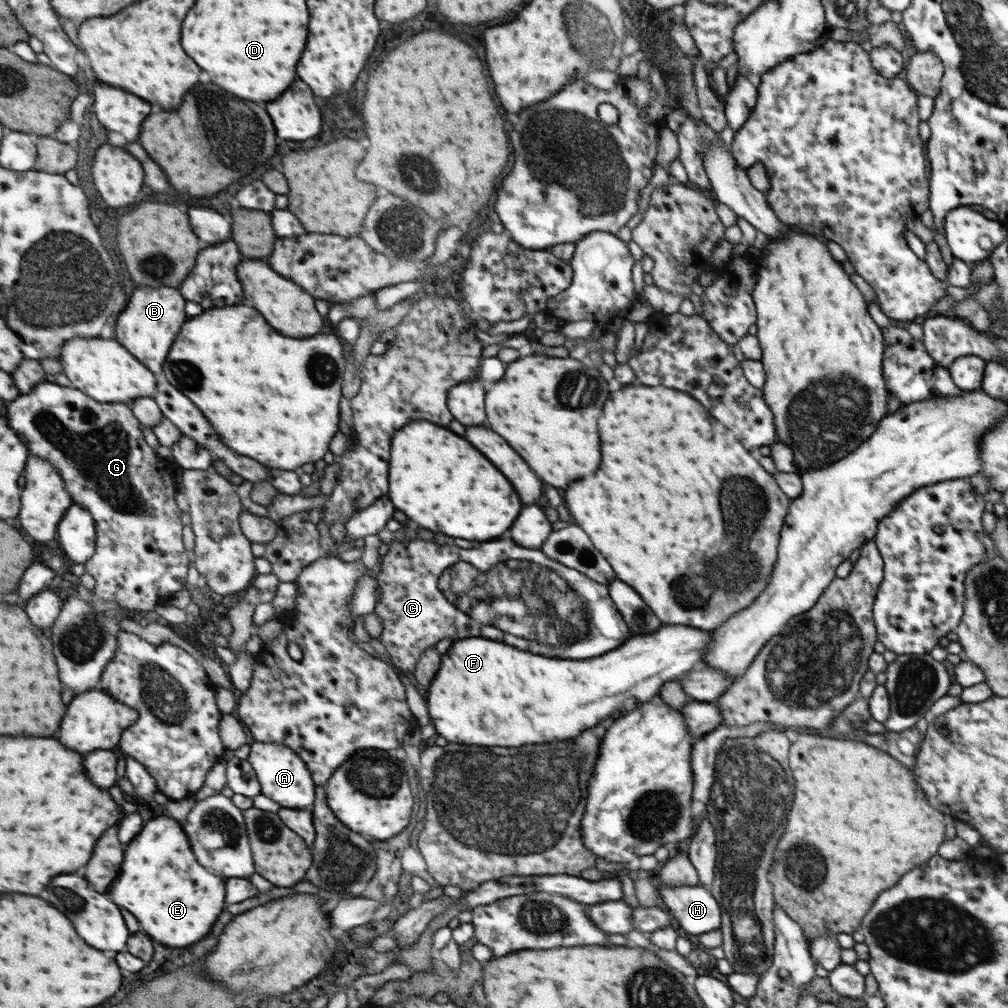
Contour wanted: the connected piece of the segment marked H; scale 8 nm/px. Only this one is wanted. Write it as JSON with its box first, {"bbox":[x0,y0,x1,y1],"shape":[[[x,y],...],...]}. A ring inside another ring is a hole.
{"bbox":[658,884,720,934],"shape":[[[658,884],[666,912],[677,920],[686,933],[698,934],[720,926],[719,901],[702,885]]]}

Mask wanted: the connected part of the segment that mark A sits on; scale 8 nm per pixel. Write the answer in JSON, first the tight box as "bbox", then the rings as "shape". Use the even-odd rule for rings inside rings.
{"bbox":[249,741,315,808],"shape":[[[254,741],[249,754],[249,762],[257,771],[257,778],[263,786],[262,794],[285,808],[307,808],[315,802],[315,780],[309,772],[308,764],[301,756],[285,744]]]}

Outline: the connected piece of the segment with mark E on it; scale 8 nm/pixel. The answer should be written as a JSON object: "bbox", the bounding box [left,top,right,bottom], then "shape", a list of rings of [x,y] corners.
{"bbox":[109,816,225,948],"shape":[[[167,816],[151,820],[129,844],[123,870],[109,890],[115,904],[133,912],[149,936],[179,948],[211,932],[225,908],[225,892],[225,880],[197,862],[183,826]]]}

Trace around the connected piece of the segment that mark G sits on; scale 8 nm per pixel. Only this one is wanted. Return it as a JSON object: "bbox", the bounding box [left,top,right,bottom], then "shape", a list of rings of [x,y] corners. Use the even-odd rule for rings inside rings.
{"bbox":[8,382,189,612],"shape":[[[40,382],[31,394],[20,394],[14,401],[8,403],[8,421],[25,438],[31,455],[40,456],[54,464],[55,468],[61,472],[61,476],[64,477],[66,487],[74,503],[89,509],[96,520],[96,554],[92,556],[88,563],[84,564],[85,572],[96,578],[97,587],[93,590],[94,594],[110,601],[117,601],[121,606],[139,612],[151,612],[151,610],[157,608],[159,602],[172,598],[176,592],[186,589],[185,584],[187,584],[187,576],[189,576],[189,556],[187,556],[188,549],[185,548],[185,542],[183,542],[183,512],[179,508],[177,500],[175,500],[177,486],[175,486],[174,465],[172,462],[167,462],[164,458],[156,455],[155,449],[145,442],[145,434],[141,433],[141,421],[130,405],[123,402],[102,403],[73,386]]]}

